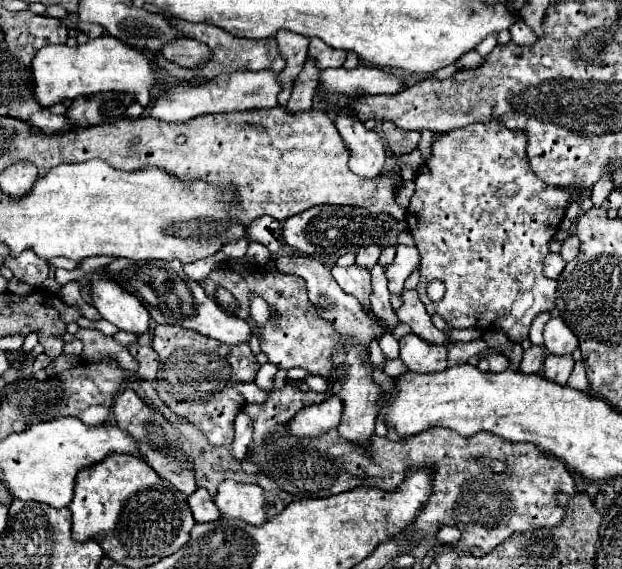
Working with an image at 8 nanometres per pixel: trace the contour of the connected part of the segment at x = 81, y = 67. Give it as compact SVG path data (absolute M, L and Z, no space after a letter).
M99 36L77 46L67 44L43 46L31 62L31 72L33 72L33 96L43 108L49 108L65 100L75 100L77 96L97 94L105 90L127 90L135 94L141 106L147 106L151 88L161 82L157 76L159 70L155 70L153 60L145 52L133 50L113 36Z

